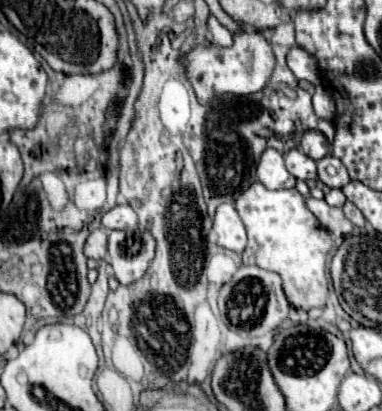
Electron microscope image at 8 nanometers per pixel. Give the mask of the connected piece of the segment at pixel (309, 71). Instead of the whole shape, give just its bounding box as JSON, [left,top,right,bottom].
[288,47,320,85]

